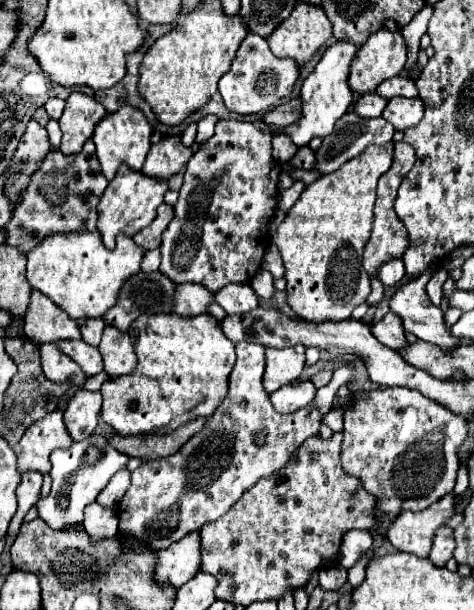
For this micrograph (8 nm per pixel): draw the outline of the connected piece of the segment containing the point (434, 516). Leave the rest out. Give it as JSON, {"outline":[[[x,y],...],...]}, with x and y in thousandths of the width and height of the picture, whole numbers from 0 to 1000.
{"outline":[[[958,810],[937,813],[928,823],[903,830],[890,839],[852,839],[814,866],[814,882],[844,902],[882,915],[903,915],[916,872],[941,859],[958,843]]]}

